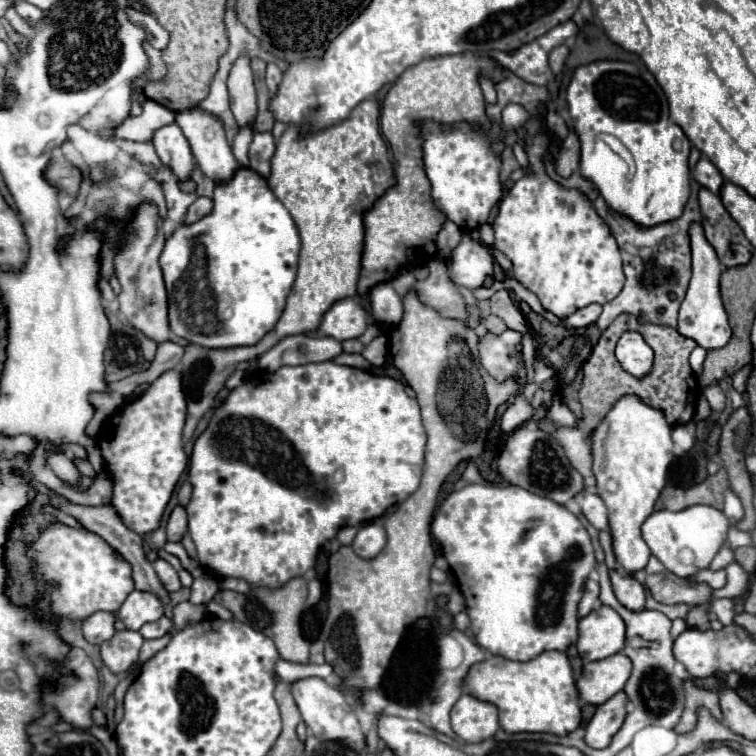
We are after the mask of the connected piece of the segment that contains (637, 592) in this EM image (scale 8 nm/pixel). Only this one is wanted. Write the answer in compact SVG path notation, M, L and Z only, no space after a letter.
M610 572L614 594L618 596L618 602L634 612L640 612L646 604L646 592L640 582L636 582L632 576L620 576L618 572Z

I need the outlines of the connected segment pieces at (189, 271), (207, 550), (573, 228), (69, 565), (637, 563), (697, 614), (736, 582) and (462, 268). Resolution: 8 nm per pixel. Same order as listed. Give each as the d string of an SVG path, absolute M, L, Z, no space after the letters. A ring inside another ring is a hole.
M238 168L230 180L216 182L214 210L194 224L180 224L168 238L160 256L160 266L168 290L170 330L198 346L234 348L252 346L274 330L296 278L300 252L298 228L272 194L264 176L252 168Z
M318 362L318 364L304 364L304 366L282 366L276 372L258 374L248 378L242 386L234 388L226 402L214 412L208 428L200 434L194 442L192 458L190 458L190 472L188 480L194 486L188 510L188 530L198 550L198 560L204 568L214 570L218 576L232 576L242 578L250 586L270 586L276 588L296 576L304 576L316 560L318 548L332 540L342 526L358 526L362 522L380 518L392 504L406 500L420 484L422 464L424 464L424 446L426 446L426 432L422 426L420 406L416 398L406 394L402 382L388 378L388 376L372 376L364 370L340 366L334 362ZM342 468L344 476L334 476Z
M518 128L516 134L524 142L530 172L524 178L520 178L506 194L506 198L502 198L500 202L500 212L492 224L496 234L494 246L498 246L498 250L512 260L514 278L526 290L534 292L542 302L542 306L554 316L570 316L578 308L584 308L588 304L610 302L624 288L626 276L622 272L622 256L620 256L618 242L614 240L608 224L596 214L594 206L580 190L564 188L546 174L544 154L548 152L550 146L548 134L540 132L536 136L530 136L524 128Z
M62 522L48 524L40 536L28 544L28 556L34 558L34 576L38 582L52 586L50 610L52 614L70 622L82 622L94 612L118 612L126 596L134 590L132 568L124 558L118 558L114 548L102 536L72 528Z
M638 396L620 398L592 434L596 490L608 508L612 546L616 536L616 560L628 574L642 570L650 558L640 526L654 512L654 502L666 484L666 470L674 458L670 434L664 412L646 406Z
M698 604L698 606L692 606L688 610L688 616L686 616L686 624L690 628L696 628L696 630L710 630L710 618L708 618L708 610L710 610L710 604Z
M734 562L732 566L728 566L728 582L726 582L726 586L724 588L720 588L720 590L714 590L712 592L712 598L736 598L740 592L738 590L742 590L742 596L748 592L748 582L750 582L750 574L738 564L738 562Z
M464 232L460 243L450 256L450 280L466 288L480 288L488 276L494 274L494 258L488 248Z

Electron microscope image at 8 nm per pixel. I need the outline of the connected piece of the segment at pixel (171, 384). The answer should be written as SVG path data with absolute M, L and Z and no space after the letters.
M164 372L136 400L124 404L106 426L100 438L100 452L112 478L112 500L122 522L140 536L154 532L160 526L162 514L176 482L180 480L188 458L182 448L182 428L186 418L186 400L182 394L180 374Z

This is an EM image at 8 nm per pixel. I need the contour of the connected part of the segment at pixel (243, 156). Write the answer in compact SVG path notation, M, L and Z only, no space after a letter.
M254 122L242 126L238 130L238 134L234 136L234 142L232 142L232 152L238 160L240 166L248 166L248 146L252 142L252 136L254 136Z

